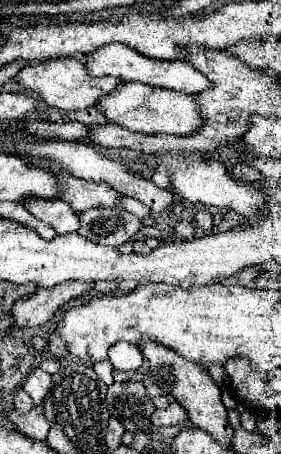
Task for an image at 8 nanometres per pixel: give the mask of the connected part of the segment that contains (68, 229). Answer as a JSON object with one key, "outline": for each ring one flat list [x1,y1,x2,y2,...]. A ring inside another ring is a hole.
{"outline":[[30,197,24,201,24,207,30,215,34,215,38,221,50,225,58,235,66,235,80,229,78,215,60,199,40,199]]}

